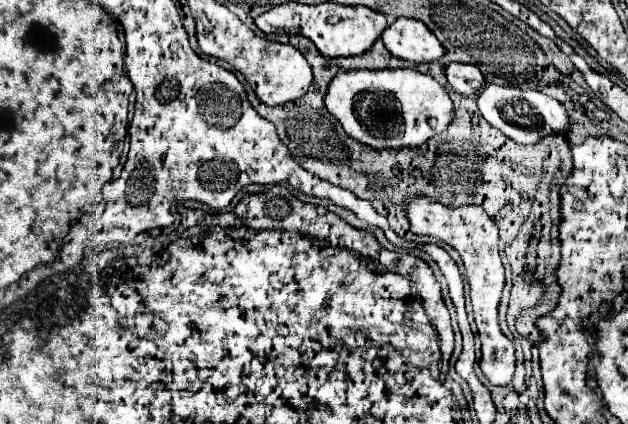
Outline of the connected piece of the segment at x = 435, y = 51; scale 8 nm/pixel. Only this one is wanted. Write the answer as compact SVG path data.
M407 17L395 19L381 33L381 41L391 51L391 55L415 63L437 61L445 53L437 37L421 21Z

